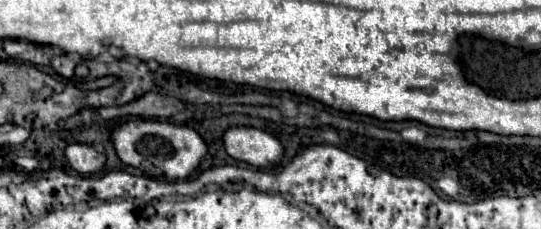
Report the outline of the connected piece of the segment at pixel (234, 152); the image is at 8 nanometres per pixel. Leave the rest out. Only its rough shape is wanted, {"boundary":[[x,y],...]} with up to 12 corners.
{"boundary":[[230,127],[222,135],[232,159],[274,167],[280,141],[254,127]]}

